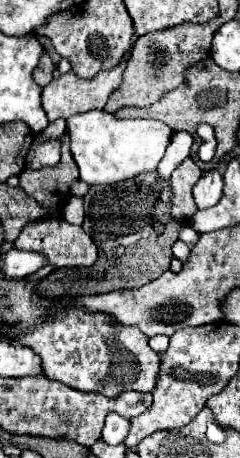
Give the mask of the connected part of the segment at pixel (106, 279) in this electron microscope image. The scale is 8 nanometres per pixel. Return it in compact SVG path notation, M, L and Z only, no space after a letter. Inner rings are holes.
M147 172L135 176L135 180L123 180L107 186L89 186L89 192L83 196L85 202L85 222L83 230L93 238L99 246L99 258L91 268L59 268L53 278L39 280L37 288L41 294L51 298L61 296L87 296L87 294L105 294L123 288L141 288L155 278L159 278L165 270L169 270L173 252L171 246L179 240L179 230L185 226L183 222L171 216L171 180L161 178L157 172Z

